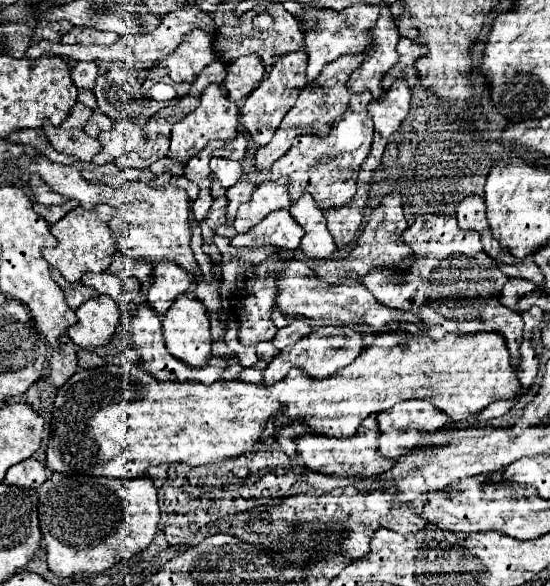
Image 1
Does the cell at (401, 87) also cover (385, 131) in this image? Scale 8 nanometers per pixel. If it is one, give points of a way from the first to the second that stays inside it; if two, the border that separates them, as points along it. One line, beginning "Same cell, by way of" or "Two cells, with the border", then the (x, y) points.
Same cell, by way of (388, 122)

